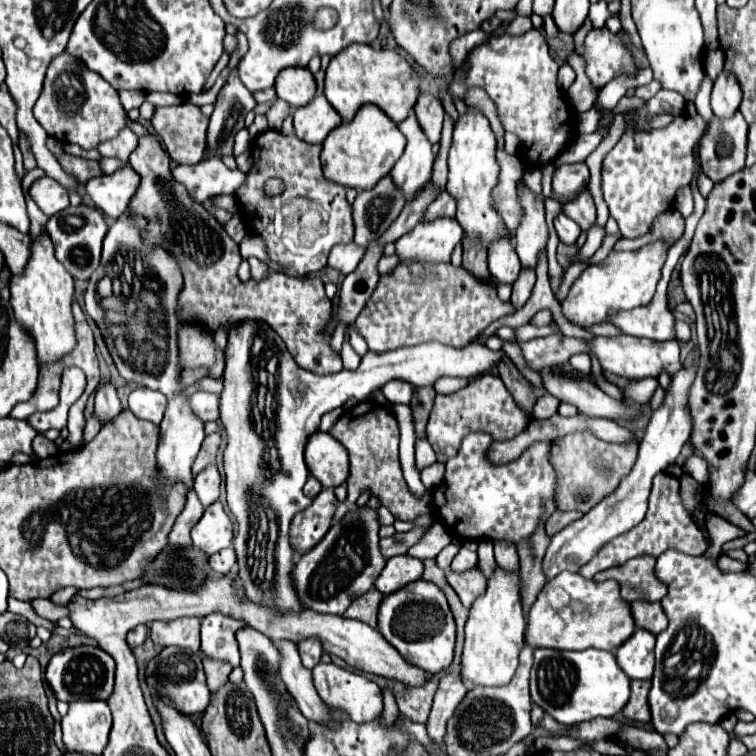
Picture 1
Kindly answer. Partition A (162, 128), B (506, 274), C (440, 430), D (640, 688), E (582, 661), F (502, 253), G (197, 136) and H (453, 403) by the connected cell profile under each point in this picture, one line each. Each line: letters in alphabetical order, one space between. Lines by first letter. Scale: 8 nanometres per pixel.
A G
B F
C H
D
E

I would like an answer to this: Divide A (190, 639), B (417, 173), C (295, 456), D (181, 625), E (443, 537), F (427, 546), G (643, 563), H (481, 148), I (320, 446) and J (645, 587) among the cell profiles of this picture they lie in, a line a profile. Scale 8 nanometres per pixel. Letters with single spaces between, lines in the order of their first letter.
A D
B
C
E F
G J
H
I

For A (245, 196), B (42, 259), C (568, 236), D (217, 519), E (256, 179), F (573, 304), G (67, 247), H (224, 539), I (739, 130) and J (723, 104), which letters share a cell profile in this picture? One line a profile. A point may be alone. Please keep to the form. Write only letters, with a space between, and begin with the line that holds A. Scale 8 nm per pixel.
A E
B
C
D H
F
G
I
J

